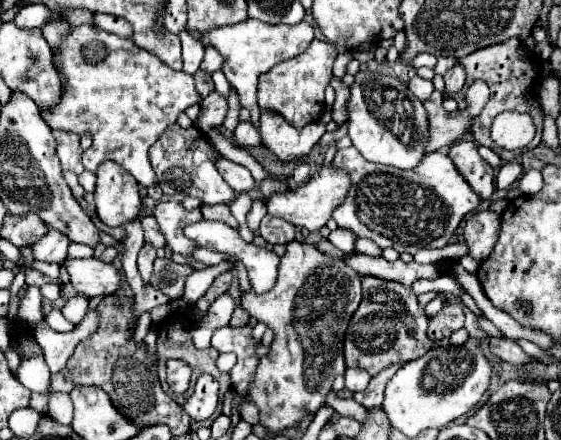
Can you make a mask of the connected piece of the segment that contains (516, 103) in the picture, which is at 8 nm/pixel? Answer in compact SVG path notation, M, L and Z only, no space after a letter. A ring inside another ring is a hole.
M511 38L509 42L505 42L505 44L501 44L501 46L489 46L489 48L485 48L485 50L477 50L477 52L473 52L473 54L461 58L459 62L461 62L461 66L463 66L465 72L467 72L467 78L465 78L466 82L461 92L457 92L457 94L451 96L451 98L457 100L458 109L464 110L467 106L467 104L465 104L465 94L474 80L483 80L483 82L489 86L489 90L491 90L489 102L485 104L483 114L479 114L479 116L475 118L471 132L473 132L473 138L475 138L477 144L489 146L489 148L497 150L501 159L507 161L539 146L539 142L541 142L541 132L543 132L543 118L541 118L541 112L529 108L529 98L531 98L531 88L533 88L533 82L535 82L535 76L537 76L537 68L535 68L535 62L533 62L531 58L519 58L519 56L517 56L517 48L519 48L519 40L517 40L517 38ZM505 110L531 112L537 132L535 132L533 140L527 147L512 151L501 150L501 148L497 148L495 142L491 140L489 130L491 130L493 118L495 118L499 112L505 112Z

